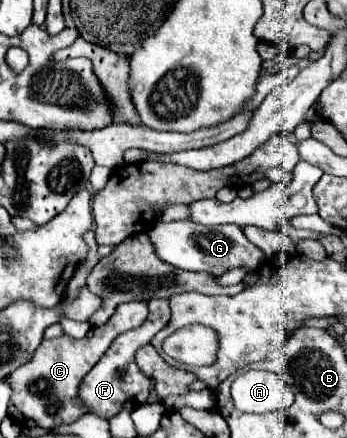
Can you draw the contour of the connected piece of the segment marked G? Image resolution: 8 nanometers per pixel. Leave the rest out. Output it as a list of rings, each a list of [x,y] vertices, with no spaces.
[[[157,221],[147,231],[147,237],[155,249],[155,255],[161,261],[185,271],[205,271],[213,275],[223,275],[231,267],[247,267],[255,271],[265,259],[261,249],[257,249],[237,225],[205,227],[193,221],[171,221],[171,223]]]

